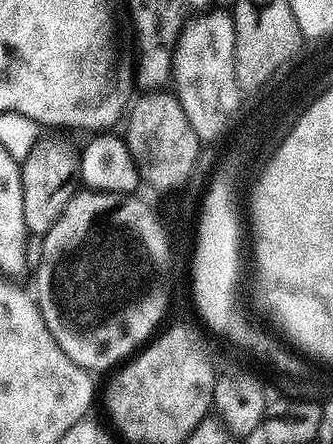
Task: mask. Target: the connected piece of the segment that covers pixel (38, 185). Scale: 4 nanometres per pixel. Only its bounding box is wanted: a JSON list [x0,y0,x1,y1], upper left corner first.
[20,134,79,234]

